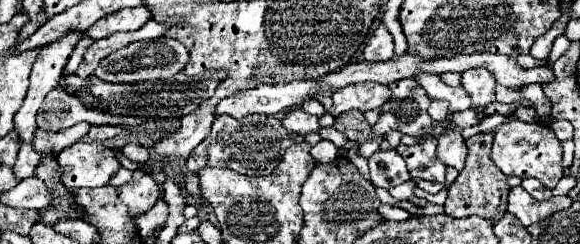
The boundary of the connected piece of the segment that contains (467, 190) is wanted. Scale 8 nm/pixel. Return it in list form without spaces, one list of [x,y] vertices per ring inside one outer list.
[[[477,134],[465,140],[469,148],[467,162],[465,162],[465,168],[459,172],[455,184],[451,184],[451,188],[447,190],[445,210],[447,210],[447,204],[453,204],[453,202],[507,202],[509,186],[507,186],[505,174],[497,172],[497,166],[489,158],[491,142],[493,142],[493,134]]]

